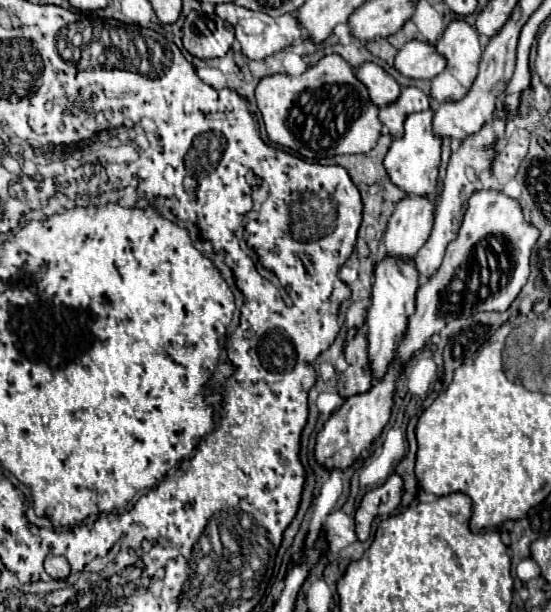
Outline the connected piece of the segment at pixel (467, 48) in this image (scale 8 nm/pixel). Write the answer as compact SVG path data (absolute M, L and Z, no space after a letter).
M462 17L450 21L450 25L442 33L442 37L440 37L440 41L438 41L436 47L448 59L448 65L446 65L446 69L440 75L436 75L432 79L432 93L430 93L432 99L436 103L442 103L442 101L454 101L454 99L464 97L466 91L470 89L472 81L478 75L478 63L482 59L482 41L480 41L480 35L478 35L476 27L470 25Z

